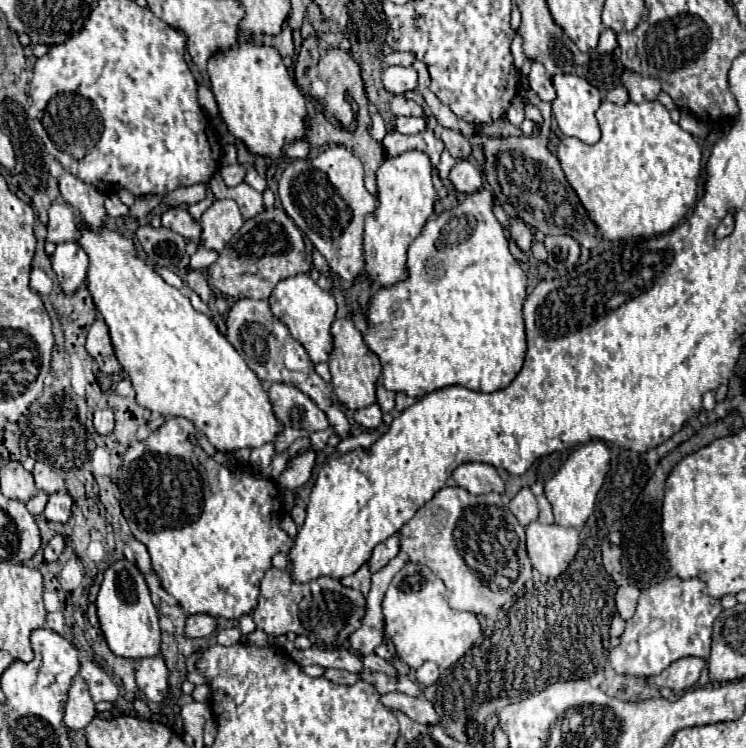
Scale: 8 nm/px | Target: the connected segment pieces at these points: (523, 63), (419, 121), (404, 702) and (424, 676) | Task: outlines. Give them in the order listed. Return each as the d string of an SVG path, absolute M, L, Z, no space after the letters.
M519 35L513 39L511 53L513 53L513 59L515 59L515 67L517 67L523 75L527 75L527 73L529 73L529 67L531 67L531 61L525 57L525 53L523 53L523 49L521 49L521 37L519 37Z
M397 117L395 129L403 135L417 135L425 131L425 117Z
M389 693L381 697L381 703L387 709L393 711L401 711L407 717L411 717L417 723L425 723L425 725L439 725L439 715L433 707L433 703L429 703L427 699L419 699L419 697L407 697L401 693Z
M425 663L423 667L417 669L415 677L421 685L433 685L439 679L439 669L437 669L435 663Z

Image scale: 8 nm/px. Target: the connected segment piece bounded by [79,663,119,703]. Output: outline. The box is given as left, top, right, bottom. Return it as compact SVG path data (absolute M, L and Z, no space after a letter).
M85 663L79 671L79 675L89 683L89 691L93 695L93 701L115 701L119 697L119 689L113 683L113 679L95 663Z

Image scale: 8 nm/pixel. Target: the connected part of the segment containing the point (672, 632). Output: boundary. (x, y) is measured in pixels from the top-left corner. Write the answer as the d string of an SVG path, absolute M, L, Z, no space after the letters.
M667 577L657 585L643 589L635 615L627 621L621 643L611 649L609 663L619 675L631 677L657 677L665 667L681 657L695 655L701 651L701 657L707 659L711 651L711 631L713 621L721 615L721 601L701 593L705 583L699 579L681 581L677 577Z

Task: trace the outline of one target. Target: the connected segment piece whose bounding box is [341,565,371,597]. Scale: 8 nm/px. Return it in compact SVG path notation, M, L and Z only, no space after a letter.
M363 565L357 573L341 579L341 583L345 587L351 587L351 589L357 589L363 593L363 597L367 597L369 589L371 589L371 571L369 571L369 565Z

